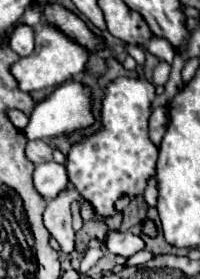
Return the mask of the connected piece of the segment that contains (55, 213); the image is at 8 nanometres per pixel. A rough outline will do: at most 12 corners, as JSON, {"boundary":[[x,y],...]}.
{"boundary":[[66,187],[44,209],[44,225],[64,253],[74,251],[70,203],[81,203],[82,219],[92,206]]}

